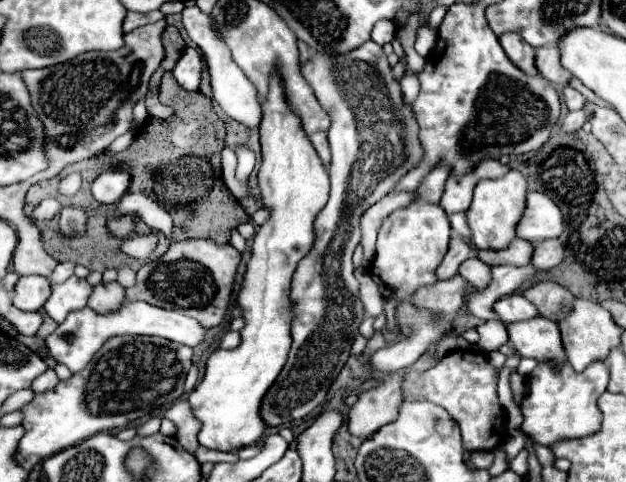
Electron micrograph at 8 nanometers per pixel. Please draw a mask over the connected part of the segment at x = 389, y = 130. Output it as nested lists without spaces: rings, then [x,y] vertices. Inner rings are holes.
[[[367,41],[359,49],[339,57],[317,53],[301,73],[331,117],[331,191],[327,205],[315,217],[313,247],[293,275],[293,345],[283,371],[265,393],[259,409],[269,429],[291,423],[291,419],[299,421],[325,403],[331,383],[349,359],[353,337],[365,317],[351,263],[351,255],[361,239],[361,215],[385,197],[425,153],[411,105],[405,103],[401,85],[391,73],[383,47],[377,43]]]

